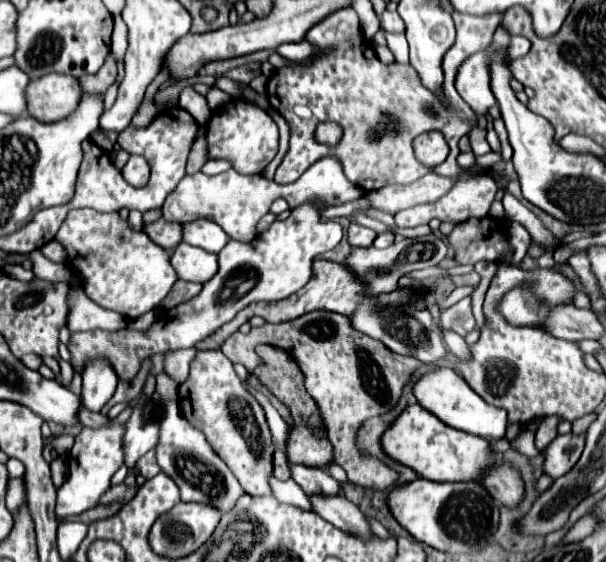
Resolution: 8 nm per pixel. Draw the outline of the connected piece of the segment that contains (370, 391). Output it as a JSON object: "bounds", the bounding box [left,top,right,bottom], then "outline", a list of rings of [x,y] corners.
{"bounds":[222,311,422,491],"outline":[[[312,311],[278,325],[264,323],[262,327],[252,327],[248,335],[236,331],[222,345],[222,353],[232,363],[242,363],[248,371],[254,371],[254,347],[260,343],[282,347],[298,359],[306,377],[306,389],[322,411],[328,439],[334,447],[334,461],[348,473],[348,479],[364,489],[386,491],[396,487],[400,477],[398,471],[378,459],[370,459],[364,451],[358,451],[358,427],[362,427],[366,419],[380,415],[376,407],[394,407],[422,363],[414,357],[390,351],[384,343],[378,343],[378,339],[370,339],[368,335],[354,331],[344,315],[328,311]]]}

